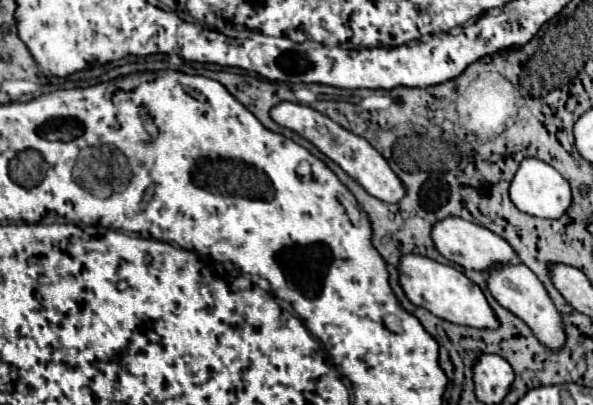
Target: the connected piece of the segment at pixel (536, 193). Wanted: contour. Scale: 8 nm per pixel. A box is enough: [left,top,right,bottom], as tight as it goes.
[509,157,571,219]

